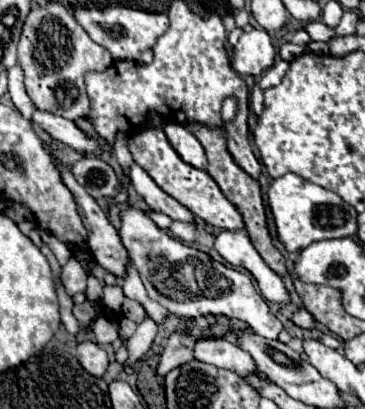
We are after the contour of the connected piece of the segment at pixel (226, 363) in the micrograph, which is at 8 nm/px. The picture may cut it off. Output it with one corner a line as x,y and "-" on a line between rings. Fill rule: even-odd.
212,338
196,340
194,358
200,362
206,362
206,364
214,364
218,368
232,370
242,378
258,372
252,356
248,356
248,352
244,352
240,346
236,346
224,338
220,338
220,340
212,340

